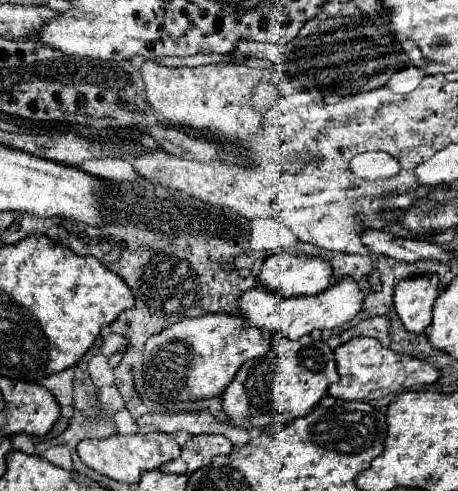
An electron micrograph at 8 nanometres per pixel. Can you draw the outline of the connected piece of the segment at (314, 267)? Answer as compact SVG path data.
M278 251L270 255L258 279L286 297L290 295L318 295L330 287L332 267L318 255L292 255Z

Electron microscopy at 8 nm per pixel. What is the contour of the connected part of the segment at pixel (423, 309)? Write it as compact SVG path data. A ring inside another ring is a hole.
M418 275L400 281L394 287L394 309L406 331L424 333L432 323L432 307L440 295L436 275Z

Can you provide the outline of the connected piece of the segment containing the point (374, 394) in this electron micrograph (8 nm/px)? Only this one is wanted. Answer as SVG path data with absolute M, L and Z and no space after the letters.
M354 337L348 343L340 345L334 355L338 363L340 381L328 389L328 395L344 401L382 399L390 393L402 393L418 383L436 383L440 377L440 369L436 365L420 361L412 355L386 349L372 337Z

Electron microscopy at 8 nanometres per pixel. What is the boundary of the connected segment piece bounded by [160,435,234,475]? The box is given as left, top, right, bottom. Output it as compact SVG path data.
M198 435L192 437L182 447L182 453L178 459L172 459L160 467L164 473L182 473L182 475L192 475L196 469L208 465L212 457L216 455L228 455L232 451L232 443L224 435Z

